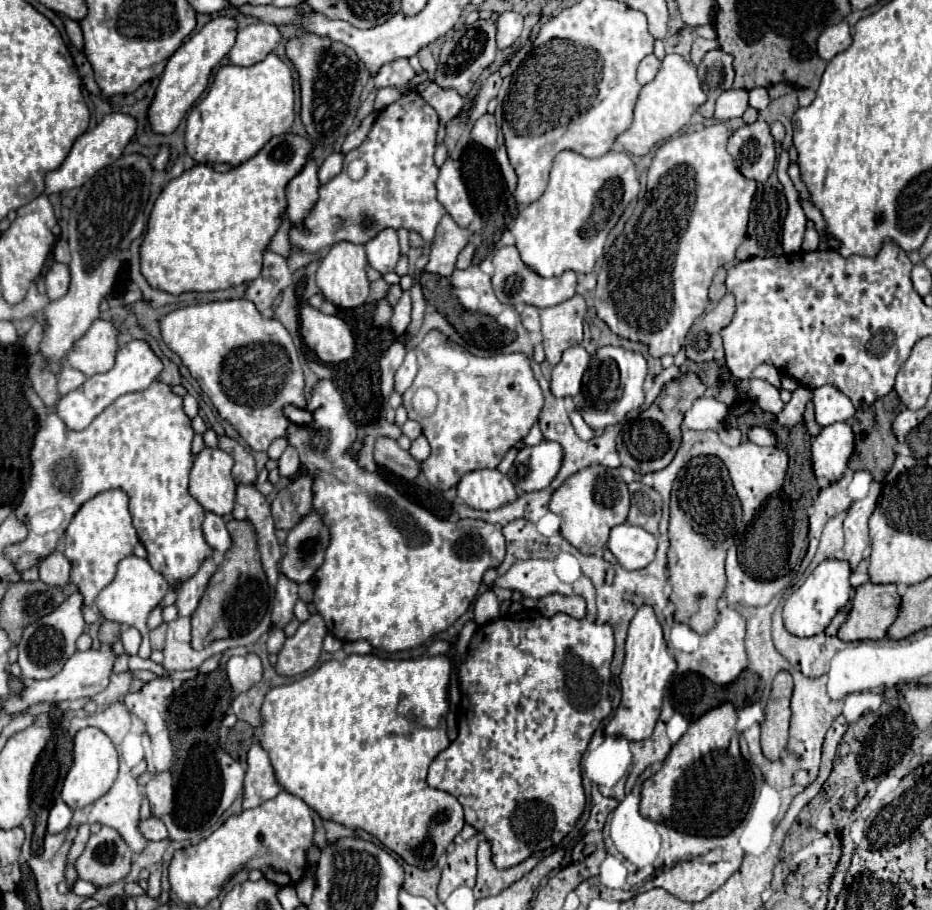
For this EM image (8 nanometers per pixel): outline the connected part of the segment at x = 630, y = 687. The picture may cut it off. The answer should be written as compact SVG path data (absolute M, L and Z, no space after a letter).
M643 605L639 607L637 615L629 624L627 641L625 641L625 661L621 669L621 703L617 711L613 713L611 721L605 727L605 735L609 737L625 737L627 741L643 741L649 739L649 735L655 729L655 723L659 719L661 701L663 701L663 689L673 675L677 663L669 655L663 629L659 625L659 619L655 617L653 609Z

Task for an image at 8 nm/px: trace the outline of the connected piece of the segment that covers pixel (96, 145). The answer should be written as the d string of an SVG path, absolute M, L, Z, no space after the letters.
M123 113L105 115L103 121L95 129L85 131L75 141L75 145L71 147L71 151L69 151L67 159L63 161L63 165L45 175L45 195L63 193L63 191L69 191L69 189L75 189L75 187L81 187L83 183L87 183L99 169L115 163L117 157L121 157L125 145L133 137L133 133L135 133L135 119L133 117L123 115Z

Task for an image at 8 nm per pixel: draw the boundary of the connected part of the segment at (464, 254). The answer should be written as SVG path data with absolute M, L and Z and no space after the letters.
M469 243L469 245L459 253L459 257L457 257L457 267L459 267L459 269L467 269L467 267L471 265L473 253L475 253L475 245Z

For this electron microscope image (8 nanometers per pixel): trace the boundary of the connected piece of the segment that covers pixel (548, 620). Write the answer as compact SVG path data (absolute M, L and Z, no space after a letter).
M523 609L519 613L509 613L499 617L497 621L491 621L483 627L479 627L467 649L467 659L459 665L459 689L461 689L461 721L457 721L457 739L451 741L451 745L441 751L435 761L429 767L427 785L433 789L441 789L451 793L465 811L465 823L473 825L479 833L485 835L485 839L491 843L493 863L497 869L515 867L517 863L525 861L537 851L543 851L547 847L559 845L561 839L575 827L577 819L581 817L585 809L585 793L581 785L581 757L589 745L589 739L593 731L599 727L599 723L611 713L611 701L609 701L609 679L611 679L611 659L613 659L613 629L607 623L595 623L589 619L573 619L565 613L557 613L553 617L543 617L535 609Z

